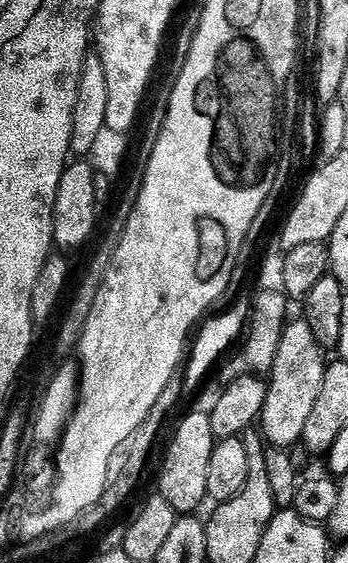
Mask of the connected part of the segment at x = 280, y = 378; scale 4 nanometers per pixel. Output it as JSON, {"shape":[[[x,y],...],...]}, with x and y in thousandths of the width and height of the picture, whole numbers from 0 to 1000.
{"shape":[[[874,565],[833,567],[822,574],[807,588],[802,629],[790,629],[790,650],[767,675],[767,707],[744,741],[747,766],[782,794],[830,799],[842,787],[851,790],[862,783],[871,757],[882,757],[882,742],[928,686],[940,652],[934,632]]]}

